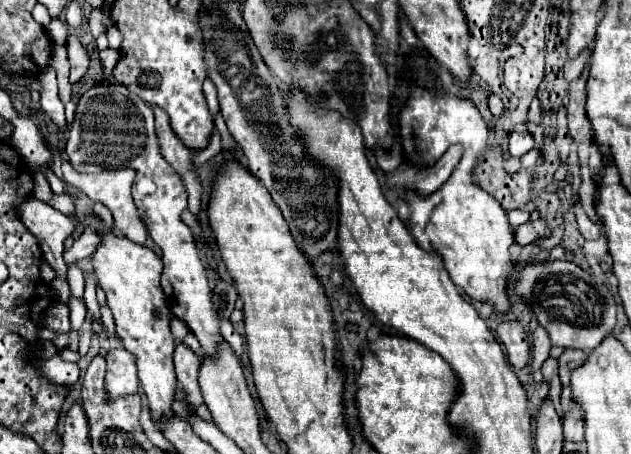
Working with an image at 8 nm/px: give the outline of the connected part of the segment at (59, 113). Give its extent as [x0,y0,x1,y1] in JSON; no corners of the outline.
[37,68,65,140]

